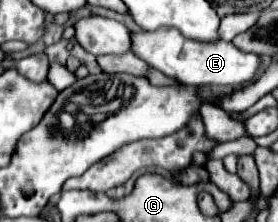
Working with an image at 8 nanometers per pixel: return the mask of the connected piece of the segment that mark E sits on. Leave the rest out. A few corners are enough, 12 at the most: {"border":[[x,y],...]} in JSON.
{"border":[[167,27],[131,33],[131,53],[185,85],[255,81],[257,55]]}

